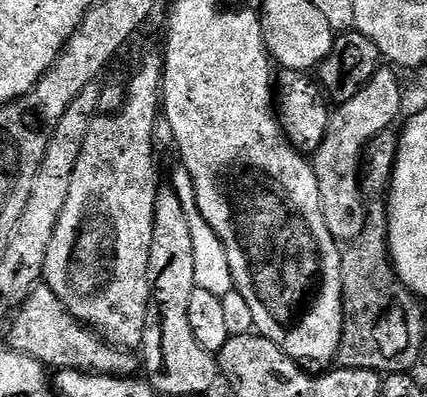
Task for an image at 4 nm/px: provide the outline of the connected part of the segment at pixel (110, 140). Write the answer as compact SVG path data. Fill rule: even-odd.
M155 50L145 51L131 83L126 83L126 105L118 112L100 113L93 120L89 136L85 136L85 148L77 156L77 168L73 168L69 200L61 208L53 240L49 240L49 252L45 252L42 281L53 288L78 322L92 327L96 334L120 348L142 347L143 333L153 310L149 252L153 248L155 205L161 189L155 171L155 125L161 122L163 60L160 51L159 54Z

